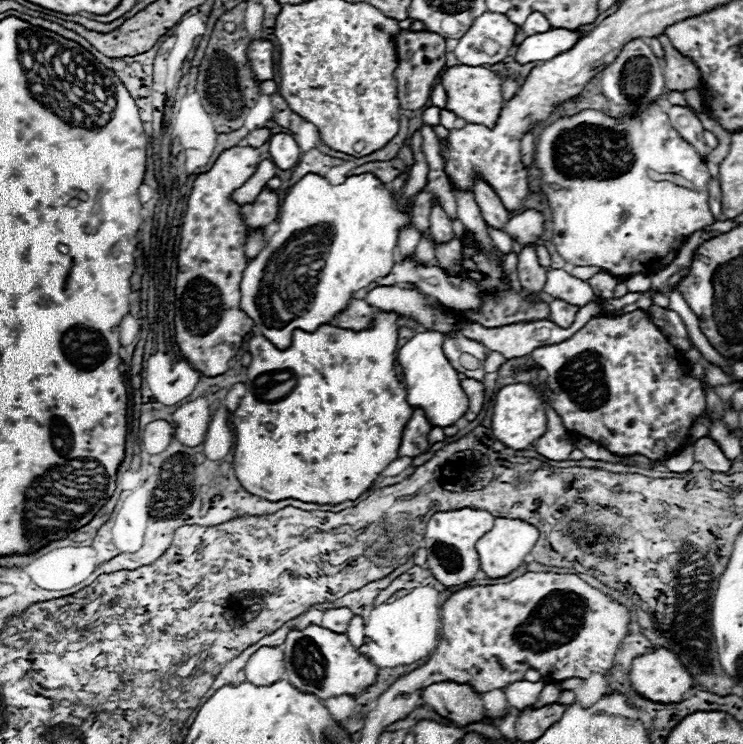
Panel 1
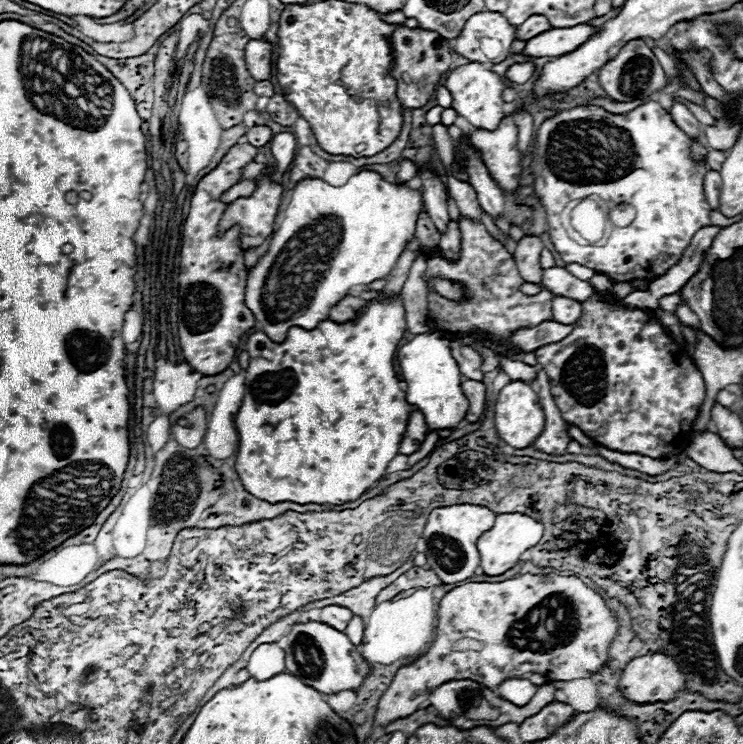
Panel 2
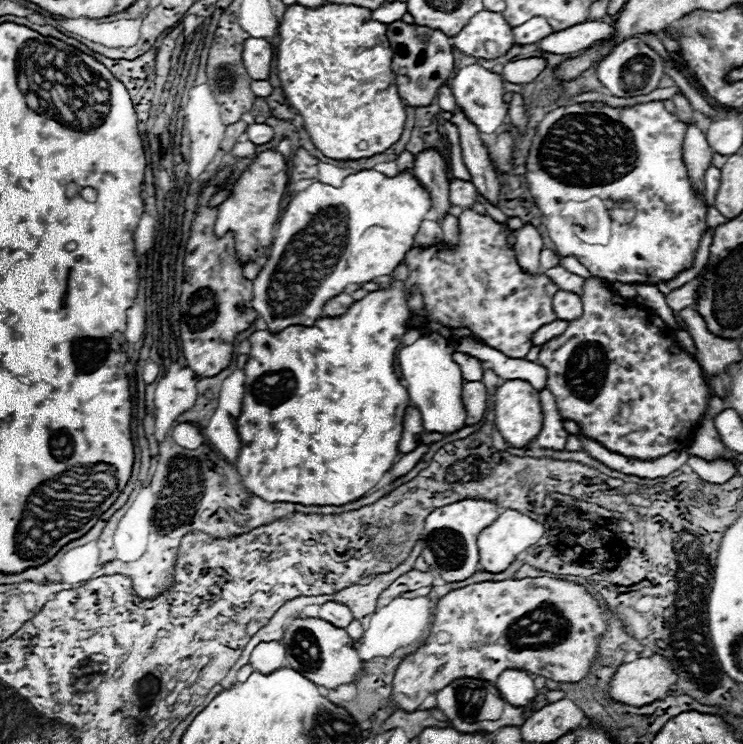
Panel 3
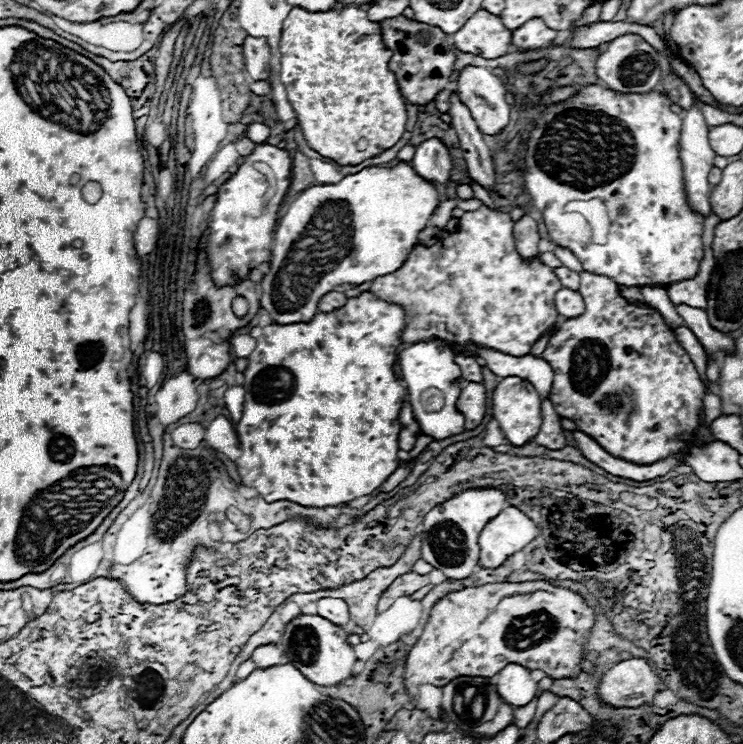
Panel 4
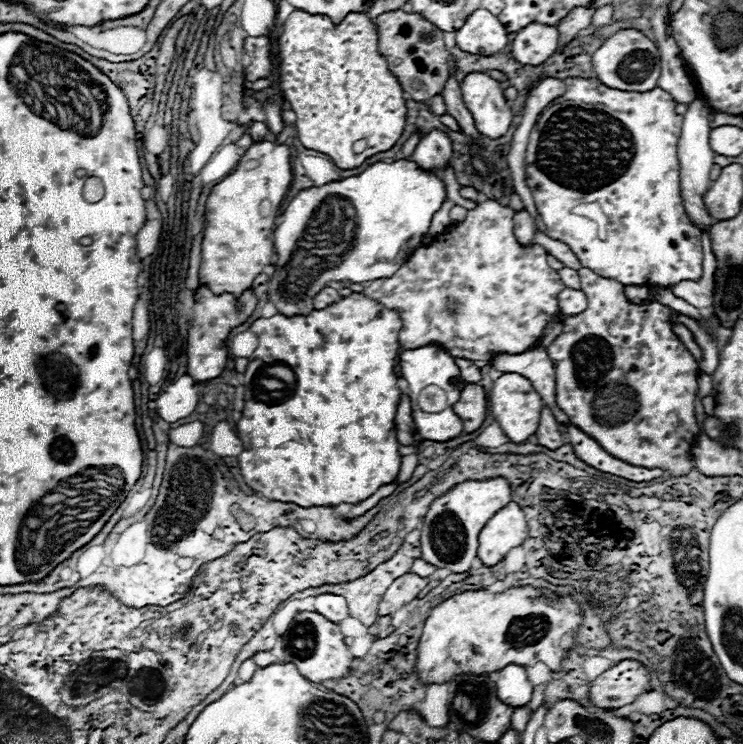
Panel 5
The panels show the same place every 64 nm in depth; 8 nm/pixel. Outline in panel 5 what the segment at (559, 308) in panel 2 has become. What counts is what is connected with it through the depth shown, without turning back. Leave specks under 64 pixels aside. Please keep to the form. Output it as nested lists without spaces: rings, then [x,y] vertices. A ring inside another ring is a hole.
[[[564,288],[564,292],[560,292],[560,314],[562,316],[576,316],[584,312],[586,306],[588,306],[588,300],[582,290]]]

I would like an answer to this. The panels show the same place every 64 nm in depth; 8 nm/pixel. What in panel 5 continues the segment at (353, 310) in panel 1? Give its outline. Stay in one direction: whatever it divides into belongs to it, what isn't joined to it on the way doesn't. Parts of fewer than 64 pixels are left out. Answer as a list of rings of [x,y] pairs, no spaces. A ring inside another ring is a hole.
[[[324,288],[324,290],[314,298],[314,308],[320,310],[320,308],[326,308],[326,306],[330,306],[330,304],[334,304],[334,302],[340,302],[340,300],[342,300],[342,296],[340,296],[334,288]]]

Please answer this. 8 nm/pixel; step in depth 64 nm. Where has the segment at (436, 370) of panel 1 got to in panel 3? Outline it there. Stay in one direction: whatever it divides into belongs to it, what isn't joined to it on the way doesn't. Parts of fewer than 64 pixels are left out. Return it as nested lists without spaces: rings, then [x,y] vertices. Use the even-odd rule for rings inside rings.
[[[436,332],[420,336],[414,344],[398,350],[398,364],[402,370],[402,378],[406,382],[410,404],[420,410],[426,432],[452,434],[460,430],[466,420],[462,404],[464,378],[460,374],[460,366],[452,360],[452,352],[454,344]]]

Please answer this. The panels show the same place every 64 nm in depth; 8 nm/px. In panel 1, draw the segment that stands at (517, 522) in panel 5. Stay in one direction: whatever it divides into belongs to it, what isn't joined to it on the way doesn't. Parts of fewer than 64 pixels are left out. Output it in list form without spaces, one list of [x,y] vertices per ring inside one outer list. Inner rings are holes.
[[[496,518],[492,530],[476,542],[480,570],[488,578],[508,576],[524,562],[524,556],[534,548],[536,540],[538,530],[532,524]]]

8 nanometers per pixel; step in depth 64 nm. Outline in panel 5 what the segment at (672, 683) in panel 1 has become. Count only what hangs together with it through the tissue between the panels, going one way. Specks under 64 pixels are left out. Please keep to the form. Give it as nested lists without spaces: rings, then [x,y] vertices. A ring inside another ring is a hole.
[[[622,660],[592,682],[590,702],[598,708],[622,708],[650,690],[646,666],[638,660]]]

